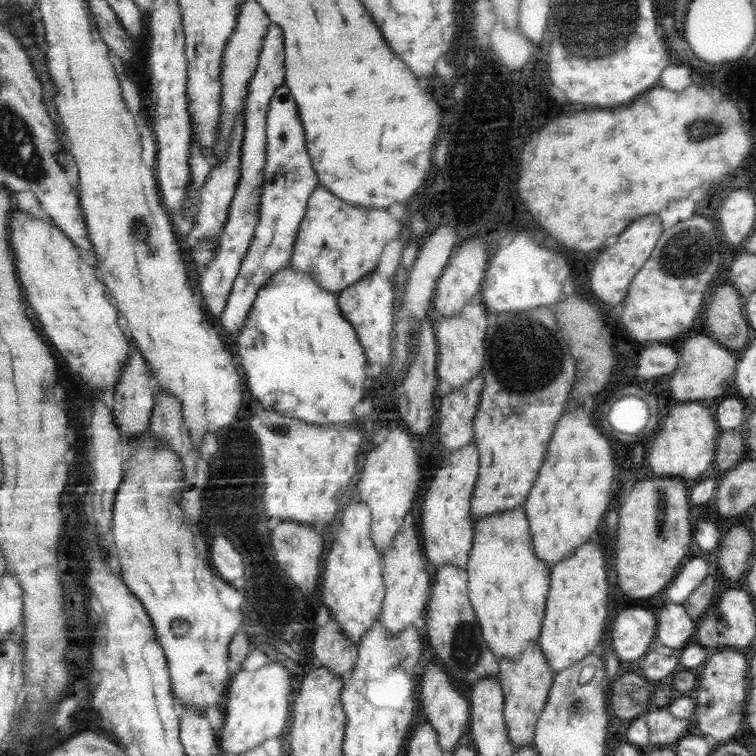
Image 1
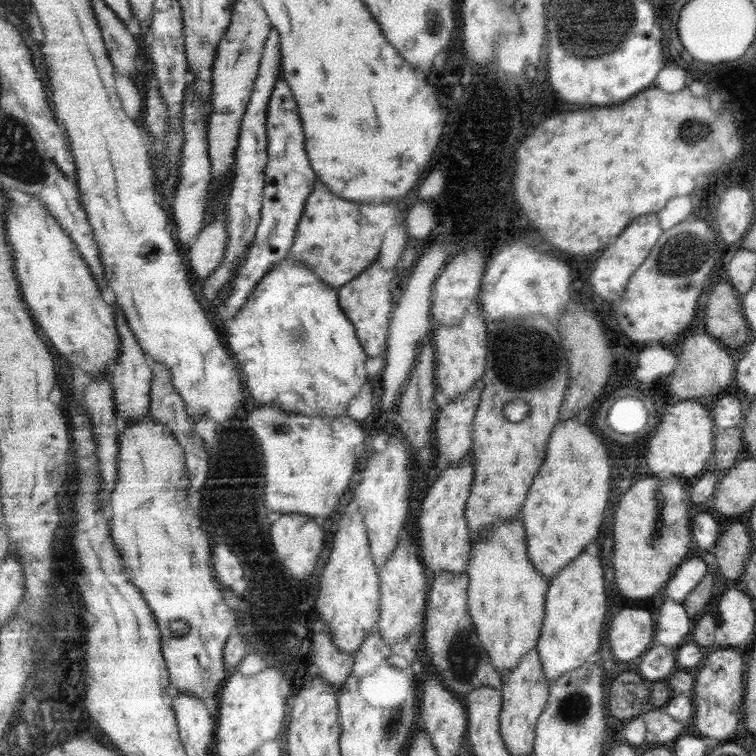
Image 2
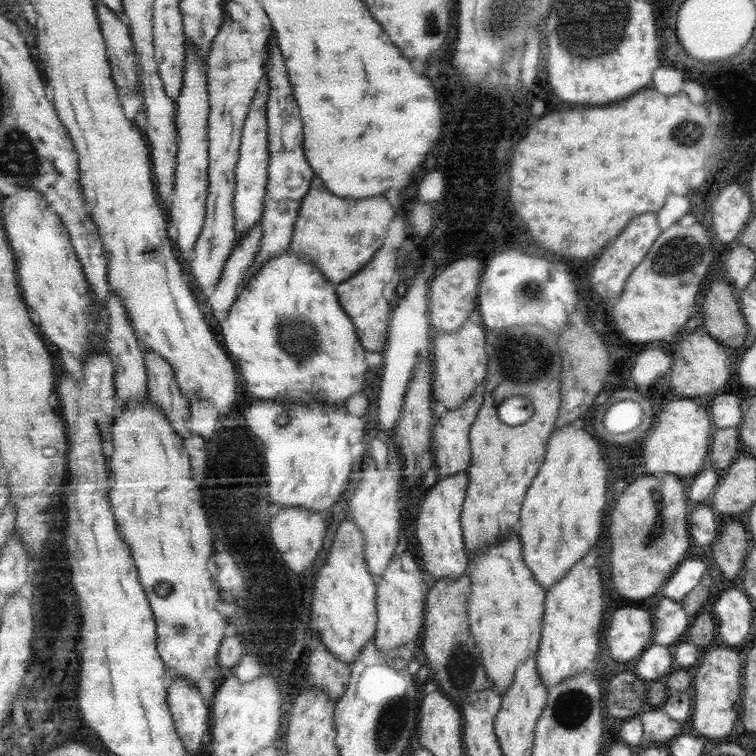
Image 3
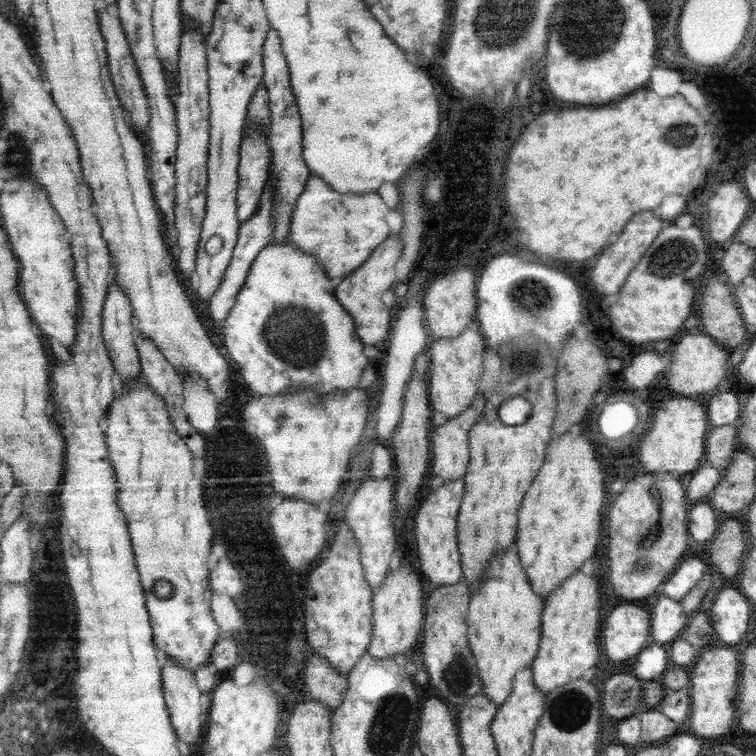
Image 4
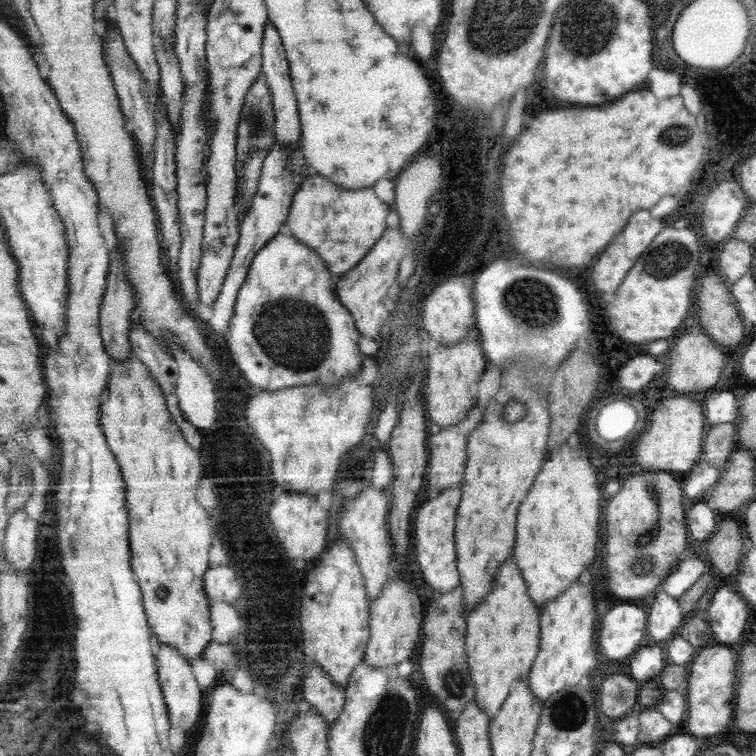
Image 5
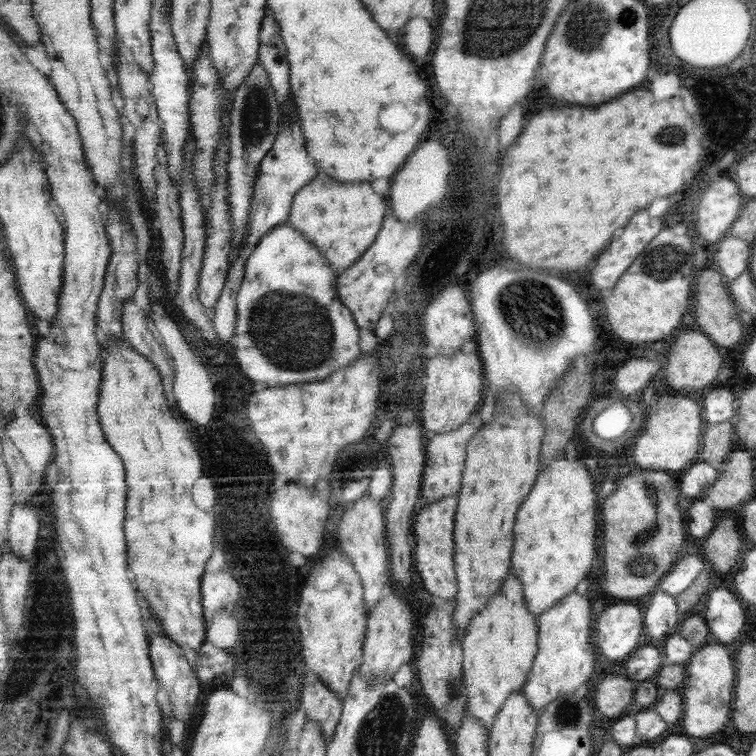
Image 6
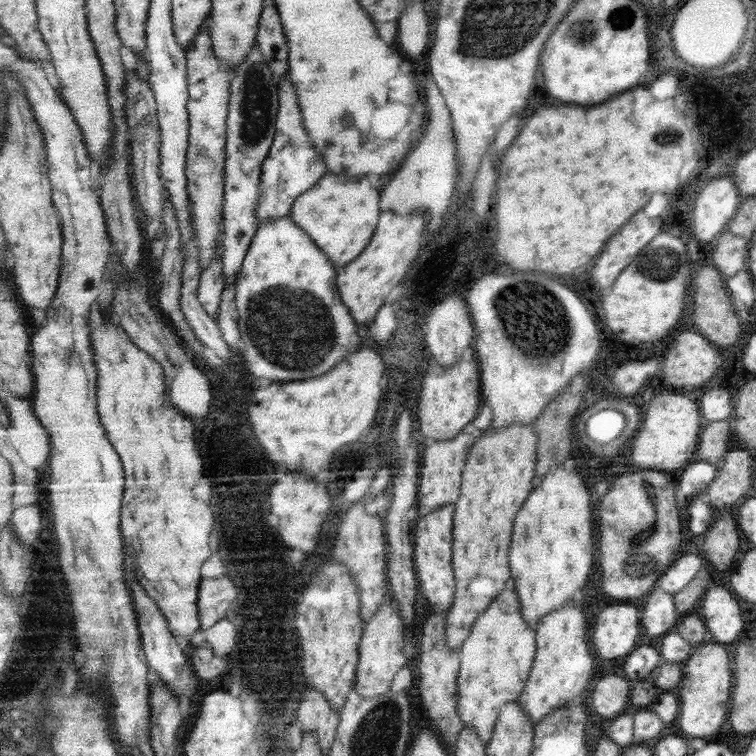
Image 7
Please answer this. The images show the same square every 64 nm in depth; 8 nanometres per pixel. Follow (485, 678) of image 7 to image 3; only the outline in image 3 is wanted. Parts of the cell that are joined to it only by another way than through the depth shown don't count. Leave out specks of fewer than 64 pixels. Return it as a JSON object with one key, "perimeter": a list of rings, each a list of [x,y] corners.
{"perimeter":[[[518,528],[511,531],[511,535],[499,545],[479,551],[476,558],[471,560],[469,570],[472,580],[472,593],[468,600],[471,633],[477,641],[486,673],[494,682],[494,691],[503,696],[514,683],[518,668],[539,652],[542,625],[546,614],[547,590],[539,584],[534,572],[527,566],[523,556],[523,541],[521,541]]]}

